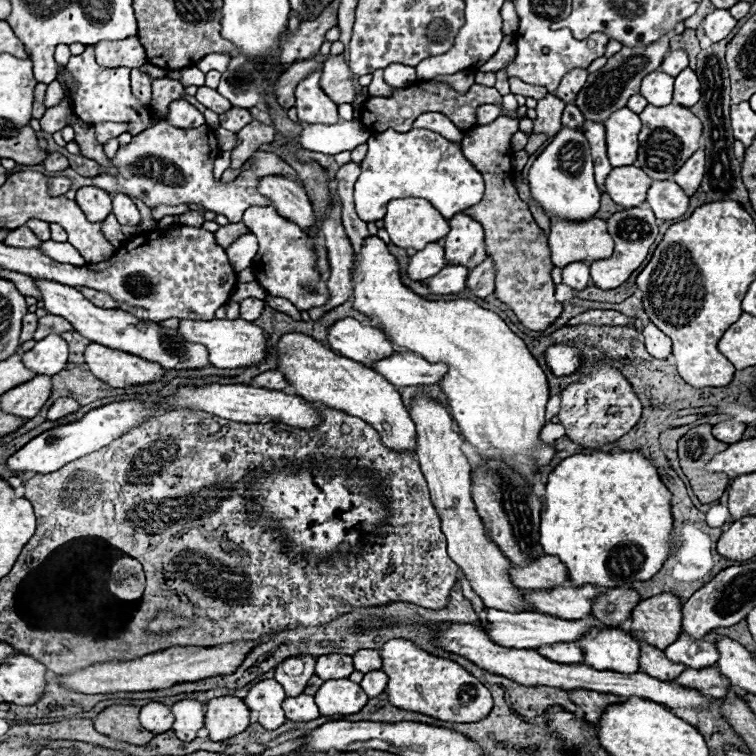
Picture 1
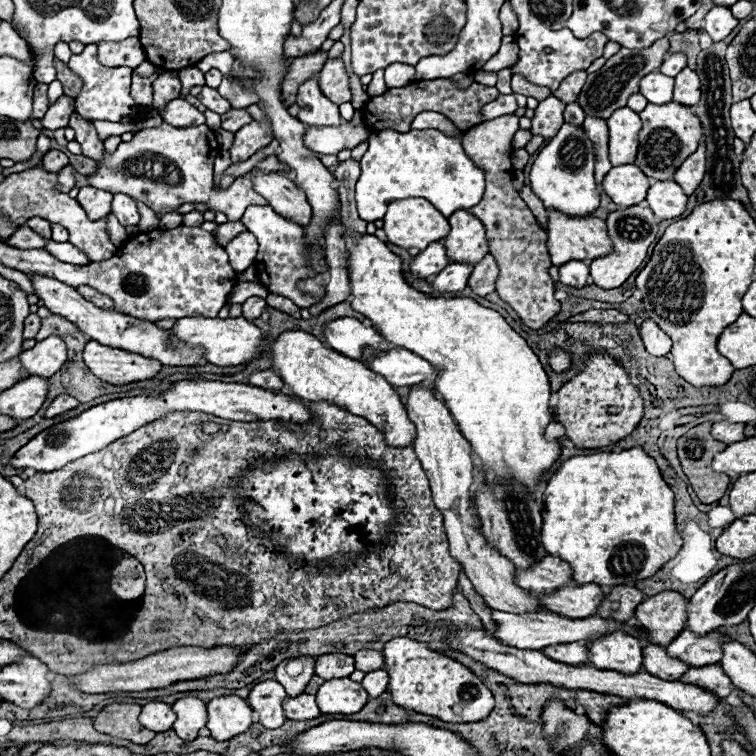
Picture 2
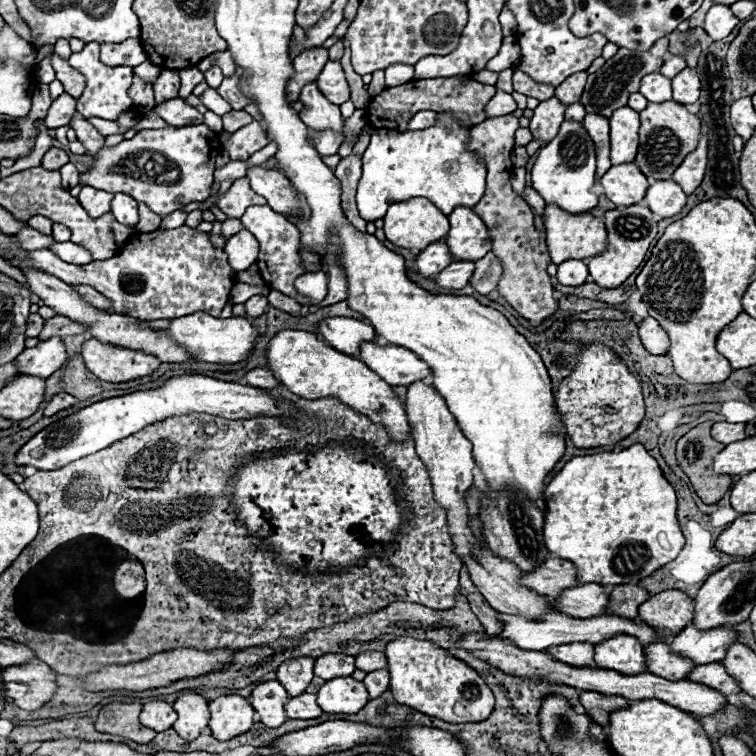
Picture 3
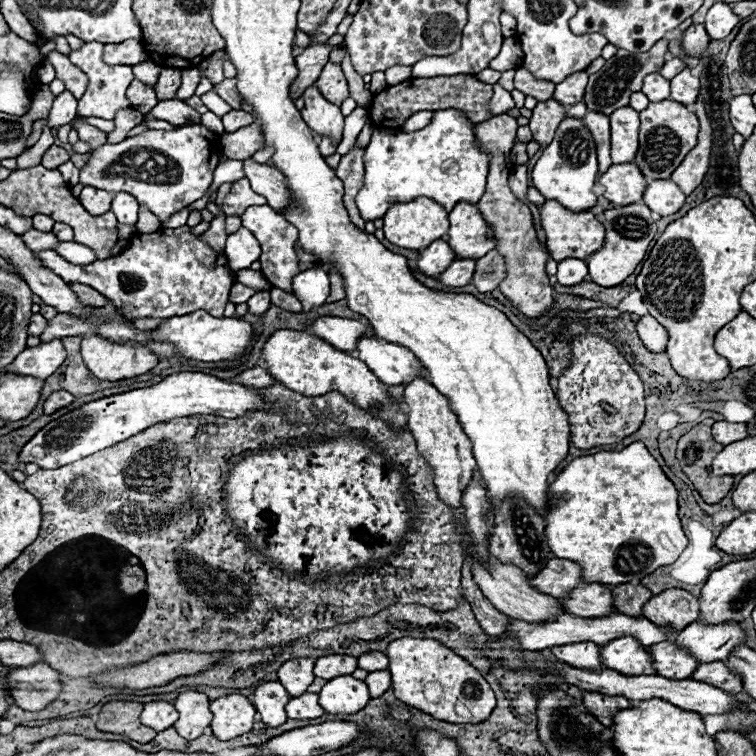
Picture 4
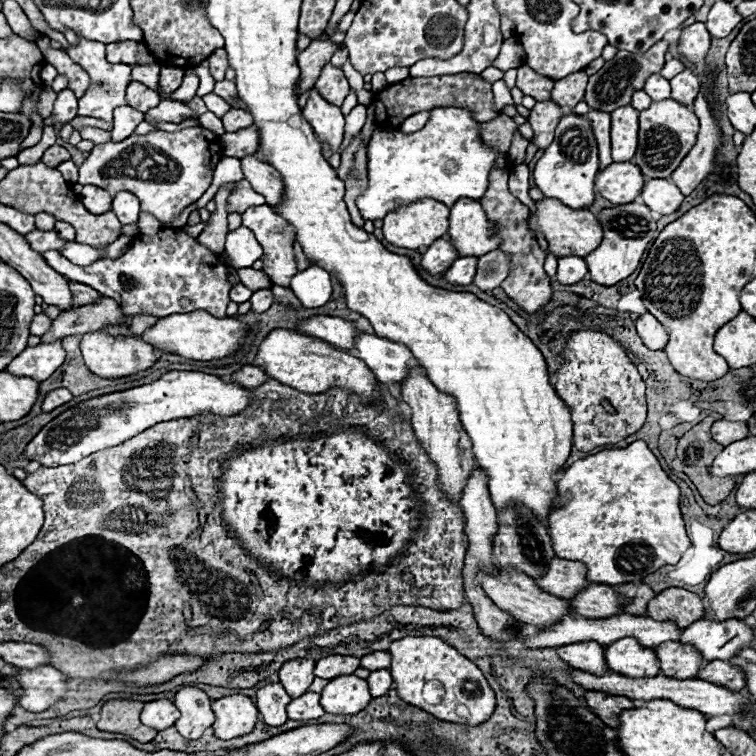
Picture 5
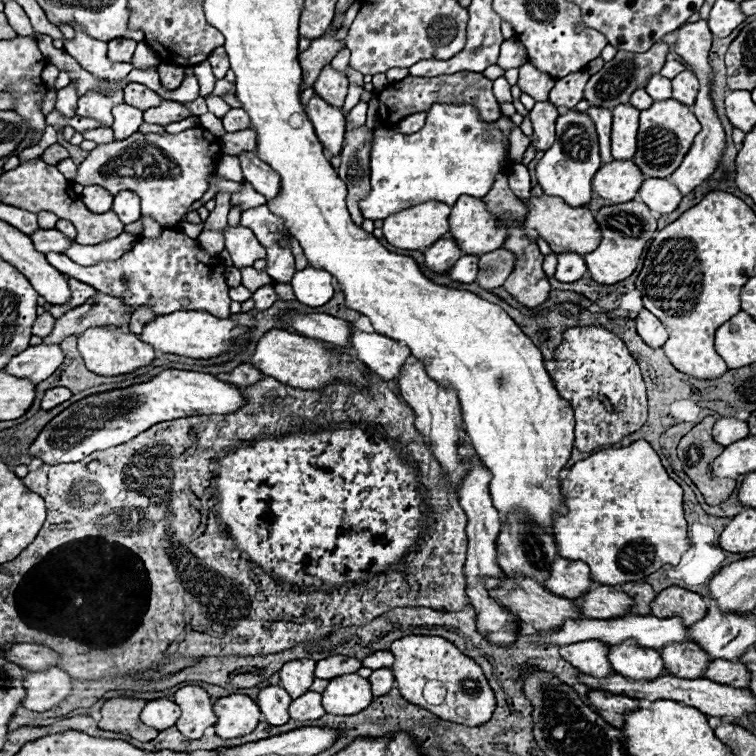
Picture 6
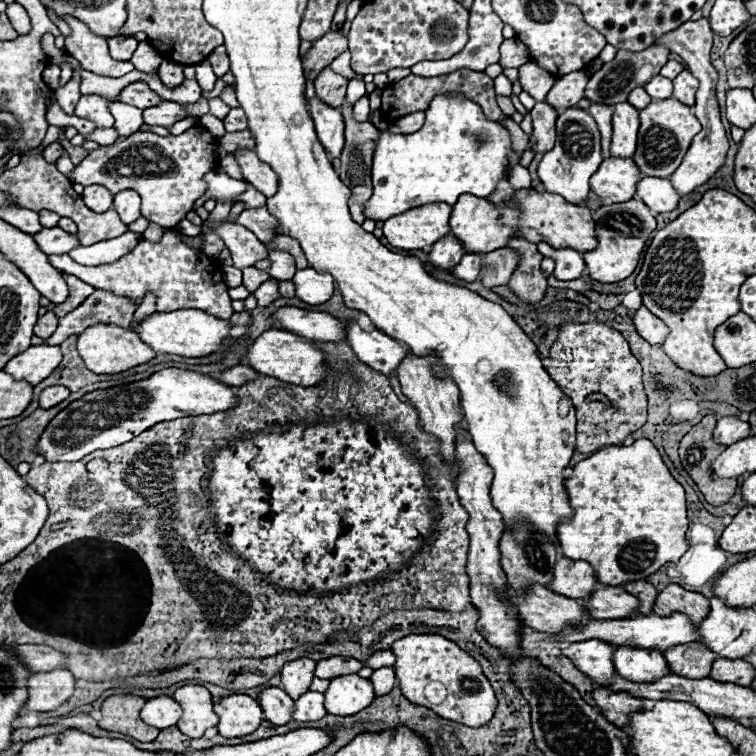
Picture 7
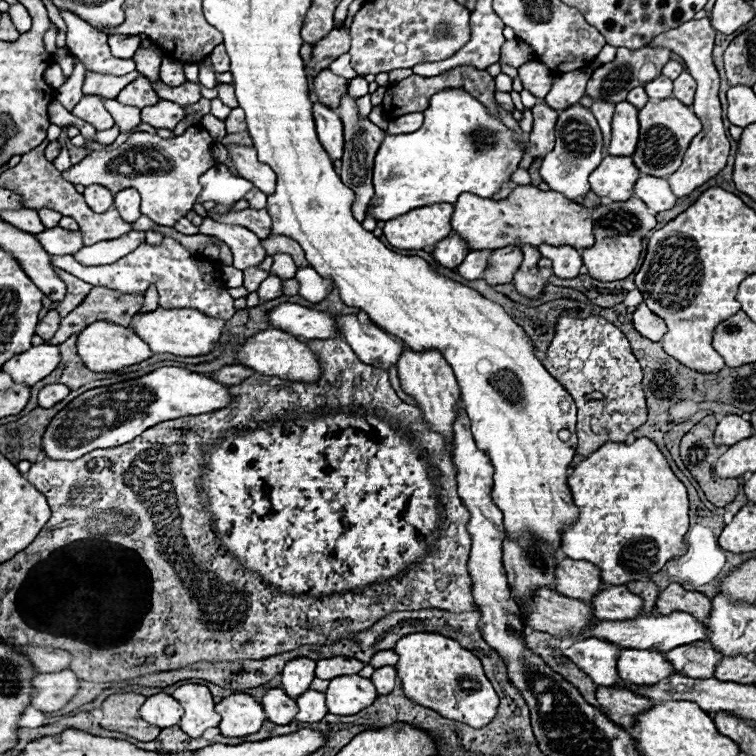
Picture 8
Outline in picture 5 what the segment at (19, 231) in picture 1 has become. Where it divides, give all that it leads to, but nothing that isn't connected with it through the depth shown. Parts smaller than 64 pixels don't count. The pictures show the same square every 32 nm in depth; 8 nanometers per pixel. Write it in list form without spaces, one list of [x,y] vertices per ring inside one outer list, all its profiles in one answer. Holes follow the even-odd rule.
[[[32,230],[28,234],[24,234],[26,242],[32,246],[32,250],[36,252],[44,252],[44,250],[60,250],[60,246],[64,246],[64,240],[54,232],[42,232],[42,230]]]

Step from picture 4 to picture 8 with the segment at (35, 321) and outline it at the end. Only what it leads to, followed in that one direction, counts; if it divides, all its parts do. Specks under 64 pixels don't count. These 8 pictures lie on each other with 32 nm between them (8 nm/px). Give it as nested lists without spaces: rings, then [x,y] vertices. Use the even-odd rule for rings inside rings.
[[[50,310],[50,312],[38,322],[36,334],[38,334],[40,338],[44,338],[44,340],[50,340],[52,334],[58,330],[58,326],[60,326],[60,316],[56,314],[56,310]]]

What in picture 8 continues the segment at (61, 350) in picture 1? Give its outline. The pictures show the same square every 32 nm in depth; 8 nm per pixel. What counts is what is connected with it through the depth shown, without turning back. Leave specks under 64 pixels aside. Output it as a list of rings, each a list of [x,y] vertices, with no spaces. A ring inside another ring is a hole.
[[[52,344],[32,346],[2,366],[2,372],[10,374],[16,382],[28,382],[34,386],[46,378],[60,364],[60,350]]]

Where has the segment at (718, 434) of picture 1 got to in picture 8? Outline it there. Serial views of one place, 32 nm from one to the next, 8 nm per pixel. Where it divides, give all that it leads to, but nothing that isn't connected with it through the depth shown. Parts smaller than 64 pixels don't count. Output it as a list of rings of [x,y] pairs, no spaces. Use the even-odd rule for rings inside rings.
[[[724,416],[718,420],[716,432],[714,432],[714,442],[724,444],[724,446],[732,446],[748,436],[752,436],[750,422],[742,420],[740,416]]]

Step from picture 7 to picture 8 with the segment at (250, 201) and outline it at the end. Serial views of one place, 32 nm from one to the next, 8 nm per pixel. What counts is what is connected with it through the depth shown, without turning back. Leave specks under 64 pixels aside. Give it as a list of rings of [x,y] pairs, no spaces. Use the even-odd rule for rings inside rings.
[[[252,188],[252,190],[244,196],[244,200],[248,200],[248,204],[250,204],[252,208],[256,208],[256,210],[260,210],[260,208],[266,206],[266,196],[264,196],[260,190],[256,190],[256,188]]]

